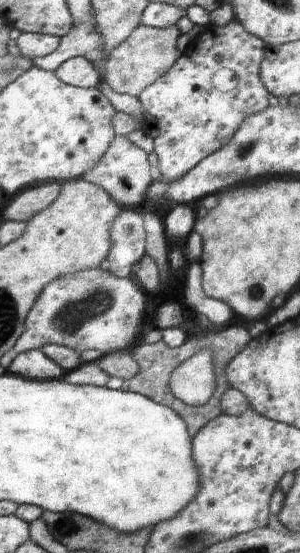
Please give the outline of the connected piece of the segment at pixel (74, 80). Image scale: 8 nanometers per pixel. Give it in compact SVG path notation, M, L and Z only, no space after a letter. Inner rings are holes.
M75 56L64 61L58 68L55 68L54 74L63 83L80 88L95 88L102 81L94 64L83 56Z

